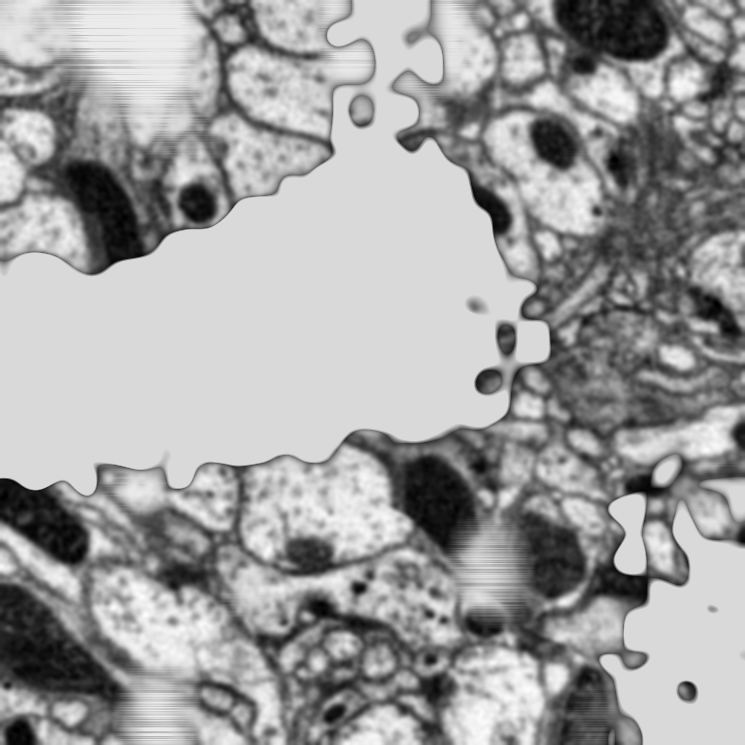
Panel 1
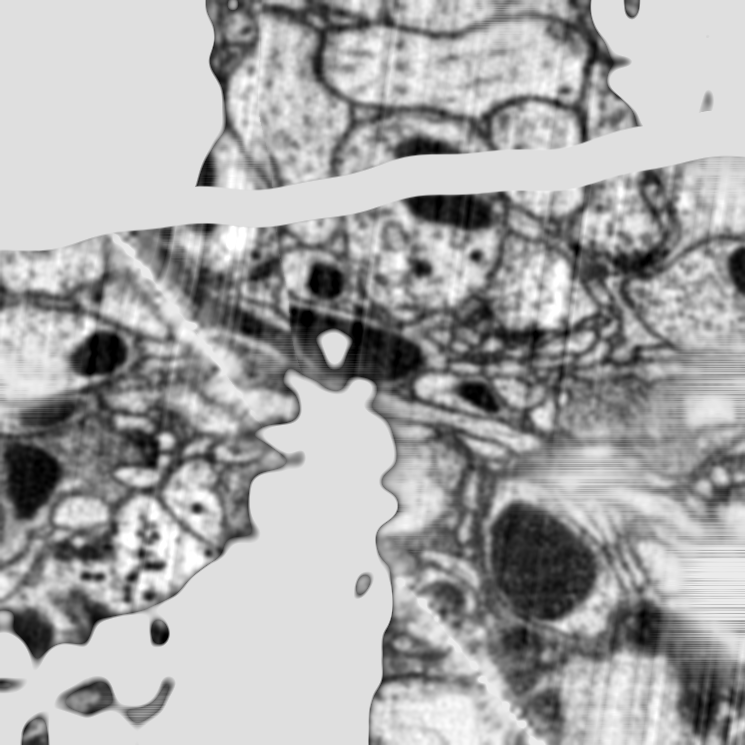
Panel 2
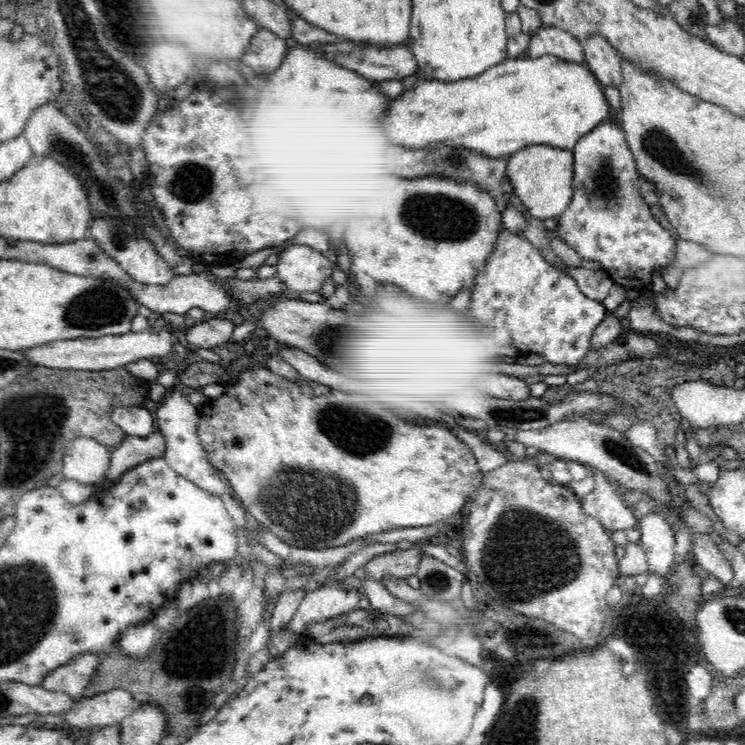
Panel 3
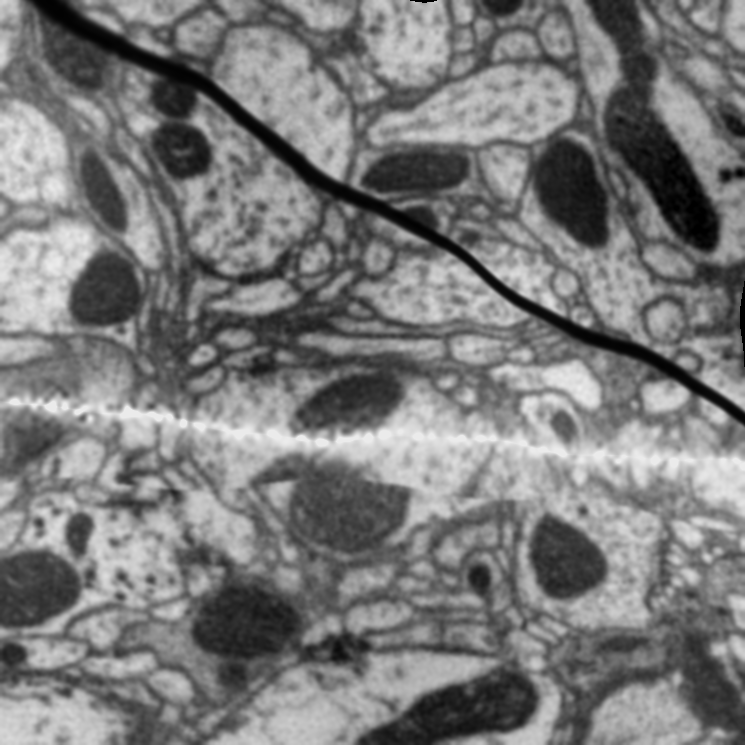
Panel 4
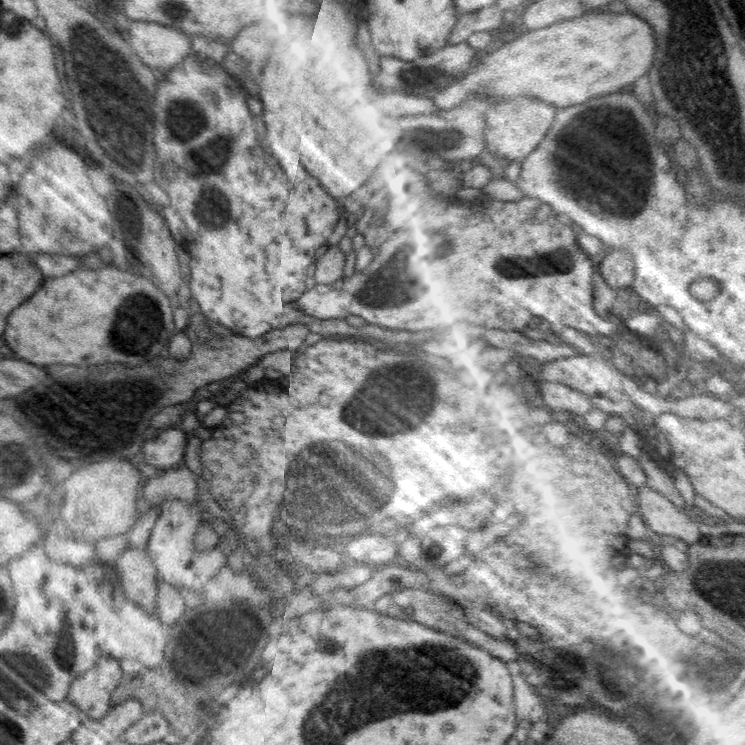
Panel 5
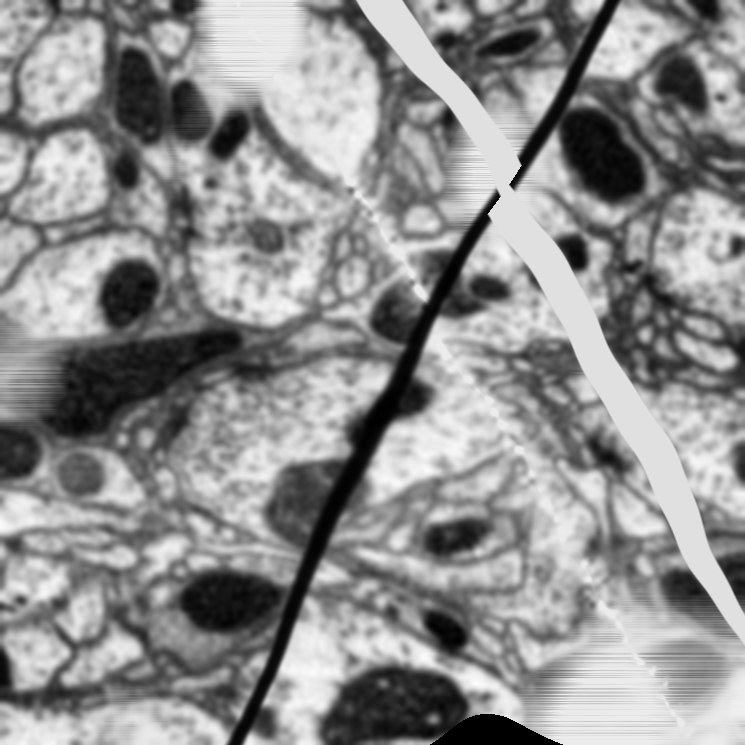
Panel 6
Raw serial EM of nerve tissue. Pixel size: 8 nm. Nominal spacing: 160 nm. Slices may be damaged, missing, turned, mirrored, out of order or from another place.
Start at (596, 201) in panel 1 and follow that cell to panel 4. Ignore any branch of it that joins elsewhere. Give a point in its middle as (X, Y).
(506, 168)

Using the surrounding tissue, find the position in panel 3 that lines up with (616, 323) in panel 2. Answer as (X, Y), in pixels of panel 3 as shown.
(618, 327)

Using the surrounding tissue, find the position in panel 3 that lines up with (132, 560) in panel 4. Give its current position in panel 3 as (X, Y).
(110, 569)

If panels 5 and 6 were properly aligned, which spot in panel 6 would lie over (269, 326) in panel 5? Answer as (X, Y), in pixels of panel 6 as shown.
(274, 315)

